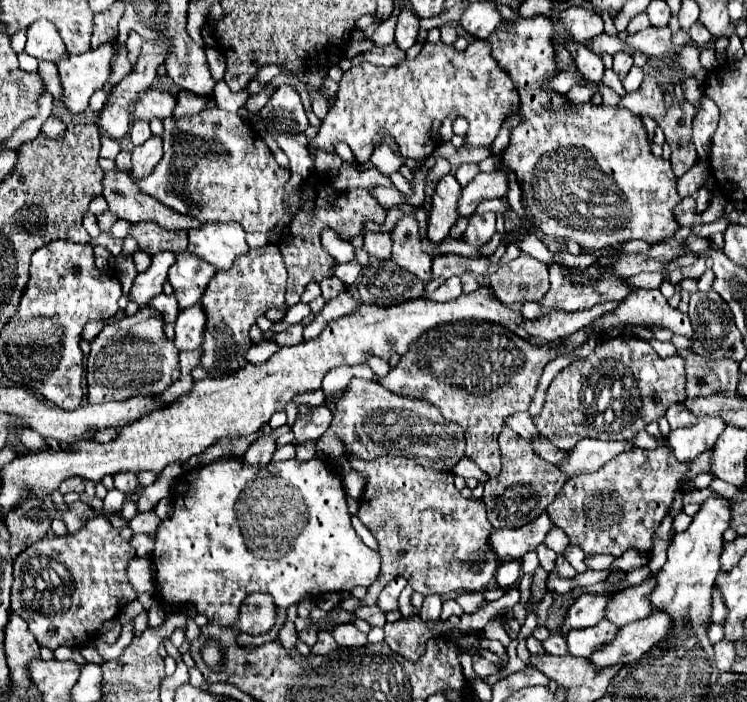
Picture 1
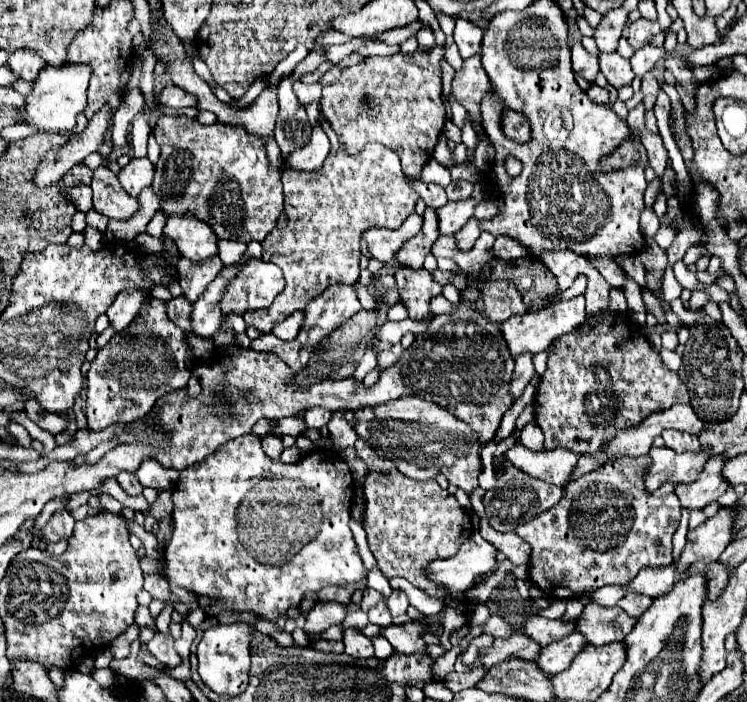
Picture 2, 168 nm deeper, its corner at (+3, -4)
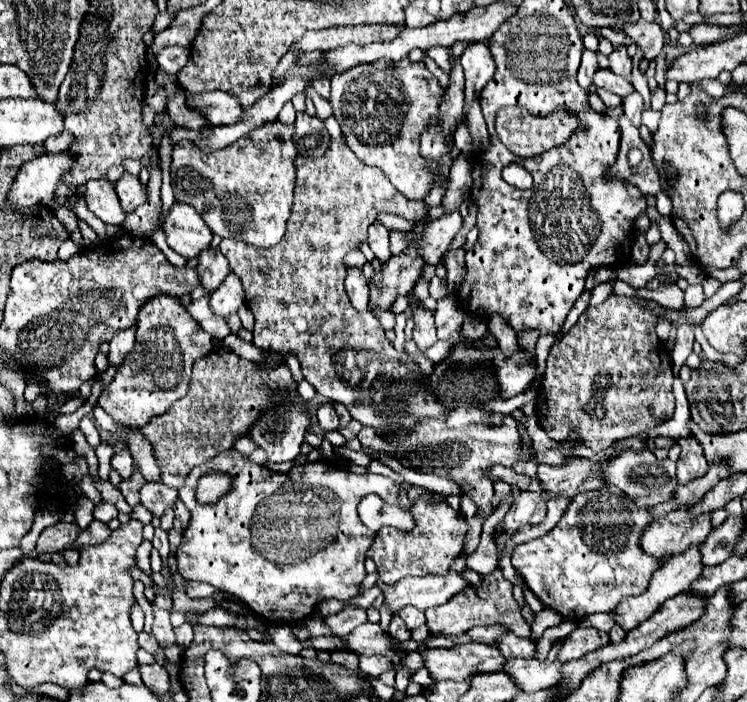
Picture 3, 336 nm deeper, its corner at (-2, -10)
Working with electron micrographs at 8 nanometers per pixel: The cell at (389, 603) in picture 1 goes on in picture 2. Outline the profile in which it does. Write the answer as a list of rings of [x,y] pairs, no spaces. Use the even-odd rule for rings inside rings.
[[[392,592],[392,594],[386,598],[386,602],[388,602],[388,608],[390,608],[390,614],[392,614],[392,616],[404,614],[404,612],[408,610],[408,606],[410,606],[406,594],[402,594],[402,592]]]

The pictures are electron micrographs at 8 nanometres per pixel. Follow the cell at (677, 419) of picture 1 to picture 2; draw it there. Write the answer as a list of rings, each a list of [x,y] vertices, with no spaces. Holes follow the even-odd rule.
[[[664,430],[662,434],[666,446],[678,454],[682,452],[696,452],[700,450],[700,442],[696,438],[696,434],[684,434],[684,432],[676,432],[676,430]]]

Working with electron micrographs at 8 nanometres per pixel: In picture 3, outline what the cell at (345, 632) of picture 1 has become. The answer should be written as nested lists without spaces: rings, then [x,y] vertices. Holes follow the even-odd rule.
[[[359,656],[359,672],[367,676],[379,676],[385,670],[393,670],[393,664],[385,656]]]

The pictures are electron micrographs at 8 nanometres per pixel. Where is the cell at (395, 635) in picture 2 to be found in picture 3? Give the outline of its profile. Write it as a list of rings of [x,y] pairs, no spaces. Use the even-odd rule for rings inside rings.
[[[365,622],[359,628],[355,628],[347,638],[349,650],[355,654],[381,654],[389,656],[389,660],[395,664],[395,668],[403,666],[403,660],[407,658],[407,652],[397,646],[397,640],[393,636],[387,636],[387,632],[381,630],[379,624]]]

